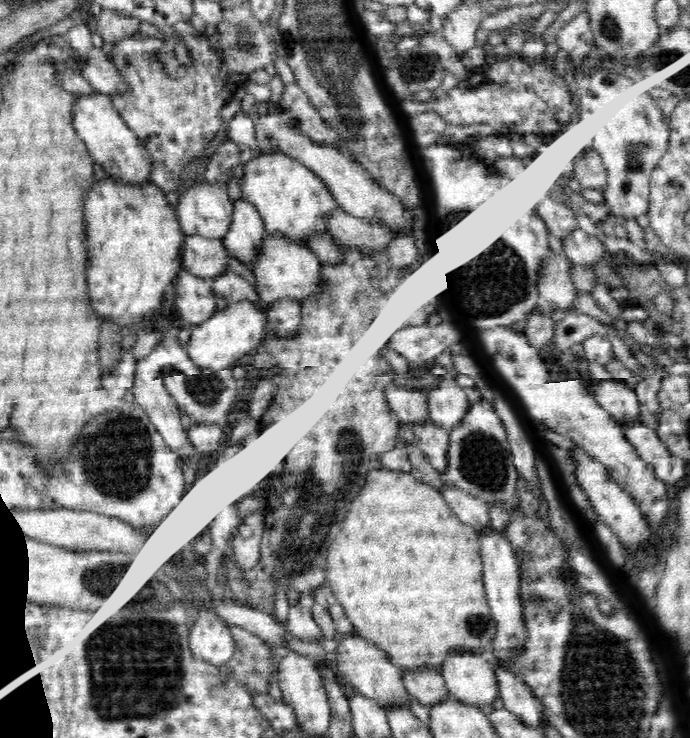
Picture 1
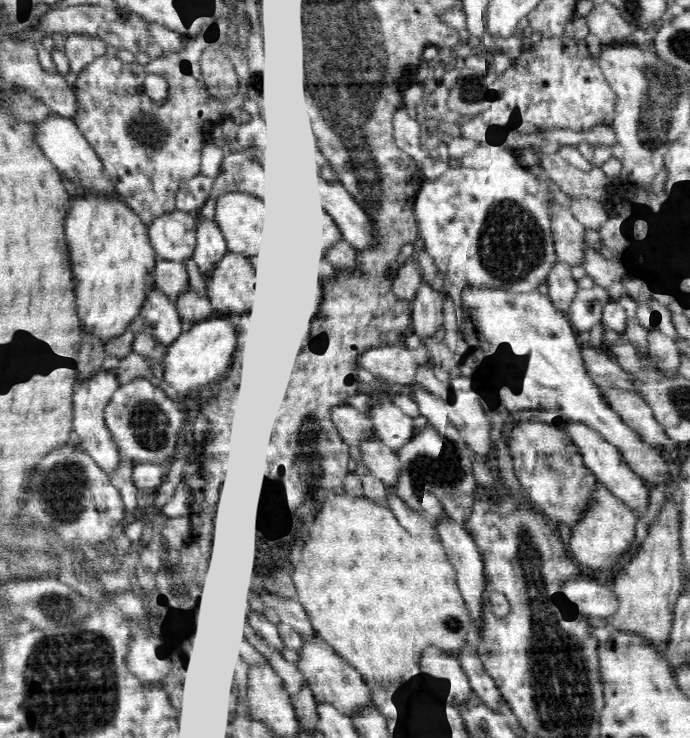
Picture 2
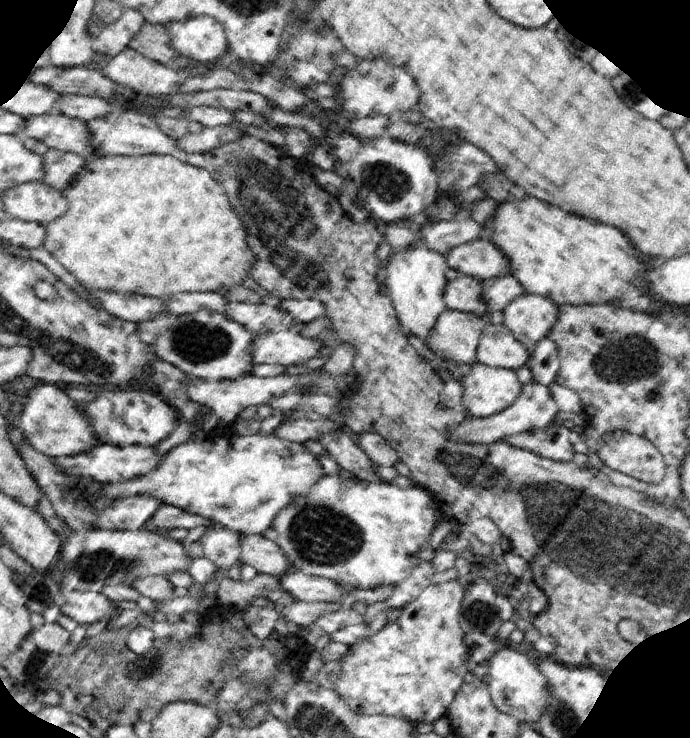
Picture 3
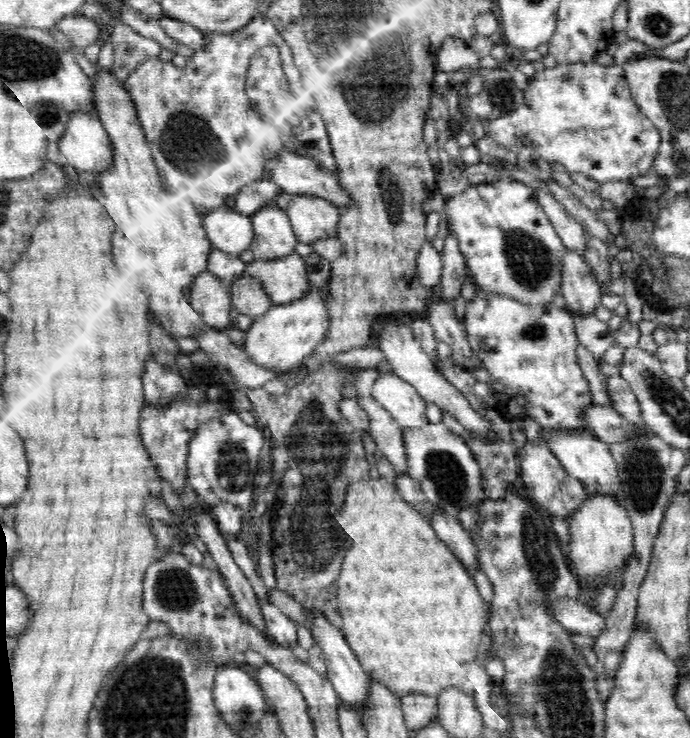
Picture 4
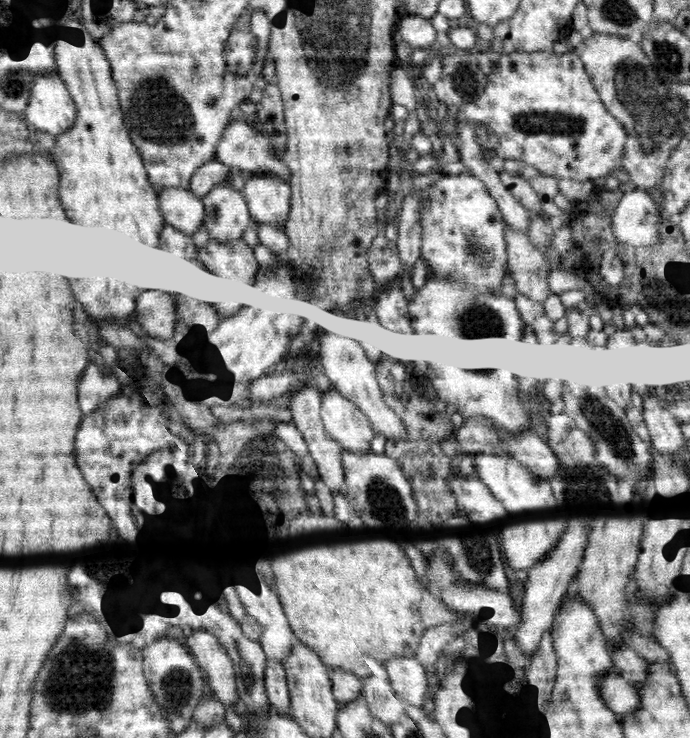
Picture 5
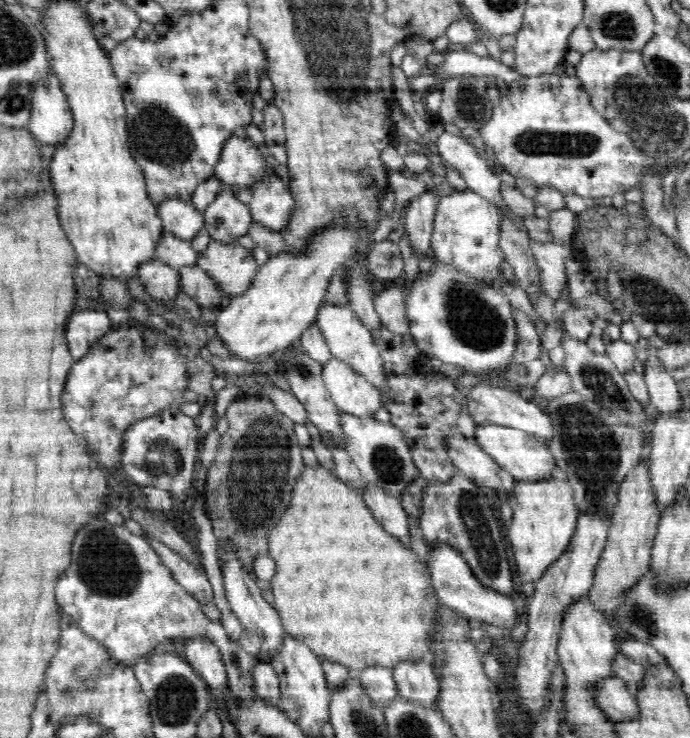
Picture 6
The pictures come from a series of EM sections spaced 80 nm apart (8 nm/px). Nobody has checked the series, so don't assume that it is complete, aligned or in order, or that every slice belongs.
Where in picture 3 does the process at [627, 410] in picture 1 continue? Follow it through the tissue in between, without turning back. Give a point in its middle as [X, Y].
[166, 517]

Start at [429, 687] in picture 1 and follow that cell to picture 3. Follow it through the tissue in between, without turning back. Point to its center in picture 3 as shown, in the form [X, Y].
[63, 170]

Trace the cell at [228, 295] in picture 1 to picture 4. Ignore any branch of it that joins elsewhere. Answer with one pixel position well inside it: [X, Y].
[247, 296]

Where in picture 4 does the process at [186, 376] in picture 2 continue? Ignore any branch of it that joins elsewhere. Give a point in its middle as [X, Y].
[287, 336]

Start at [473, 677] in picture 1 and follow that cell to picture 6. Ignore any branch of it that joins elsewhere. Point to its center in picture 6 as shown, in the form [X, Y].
[378, 682]

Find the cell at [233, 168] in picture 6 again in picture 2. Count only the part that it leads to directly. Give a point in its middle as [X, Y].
[238, 172]

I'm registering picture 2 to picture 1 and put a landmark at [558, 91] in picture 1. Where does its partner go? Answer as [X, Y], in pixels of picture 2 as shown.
[591, 77]

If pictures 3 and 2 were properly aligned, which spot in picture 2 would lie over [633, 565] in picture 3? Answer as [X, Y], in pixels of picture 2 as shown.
[340, 3]

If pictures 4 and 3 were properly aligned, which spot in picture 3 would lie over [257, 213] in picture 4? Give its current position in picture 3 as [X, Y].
[531, 350]

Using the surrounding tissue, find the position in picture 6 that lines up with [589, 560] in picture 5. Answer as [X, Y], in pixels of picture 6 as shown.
[600, 575]

